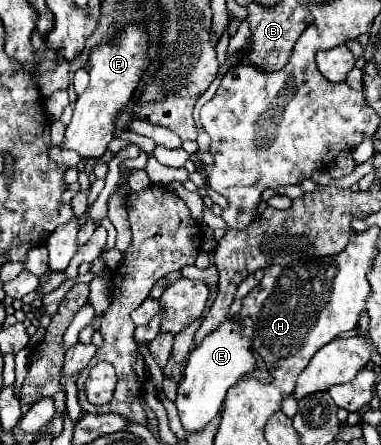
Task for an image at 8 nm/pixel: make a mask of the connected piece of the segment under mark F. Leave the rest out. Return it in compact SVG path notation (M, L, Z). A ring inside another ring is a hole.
M128 26L116 42L100 44L92 48L88 60L90 84L74 102L72 122L66 126L64 140L60 144L62 150L74 150L84 160L100 158L106 152L110 138L114 136L114 118L128 104L132 92L136 90L142 70L148 66L148 50L146 50L146 34L136 34L136 26Z

